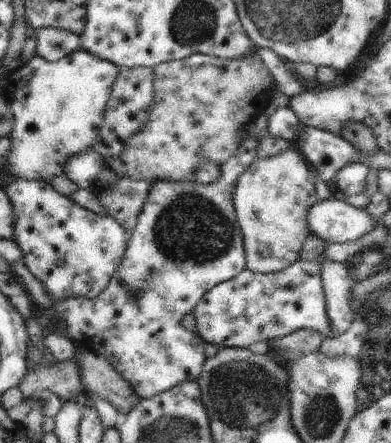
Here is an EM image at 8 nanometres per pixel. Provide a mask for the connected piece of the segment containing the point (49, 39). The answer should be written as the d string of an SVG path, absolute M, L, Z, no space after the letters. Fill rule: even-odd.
M41 27L32 34L36 38L36 55L49 62L57 62L80 48L80 36L67 29Z

